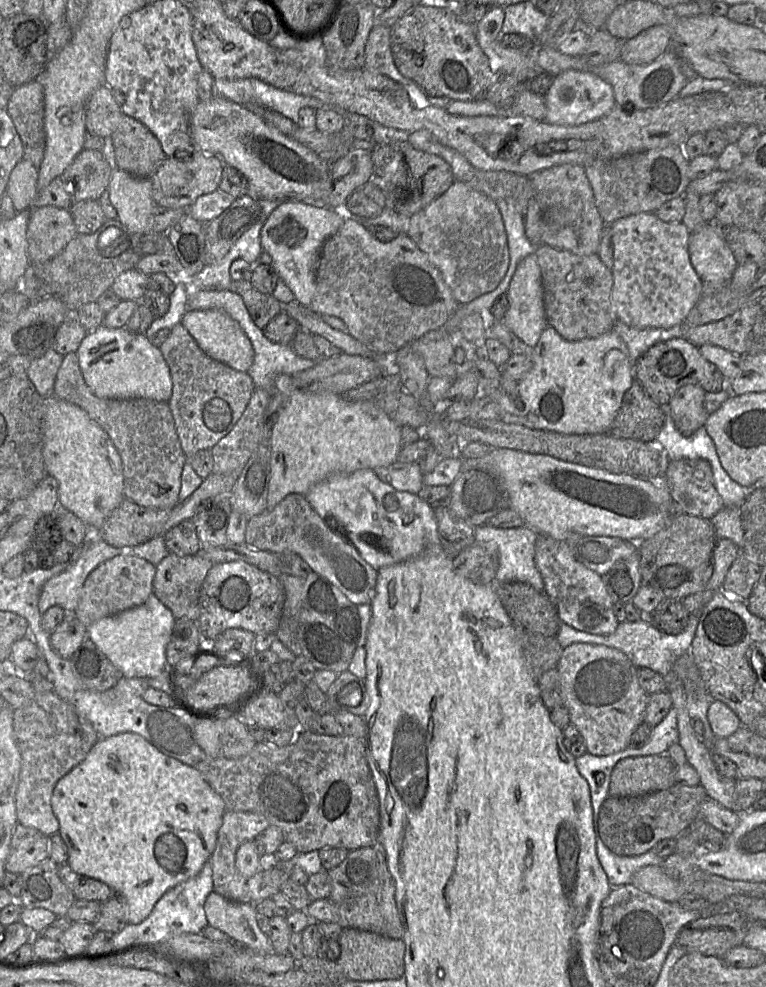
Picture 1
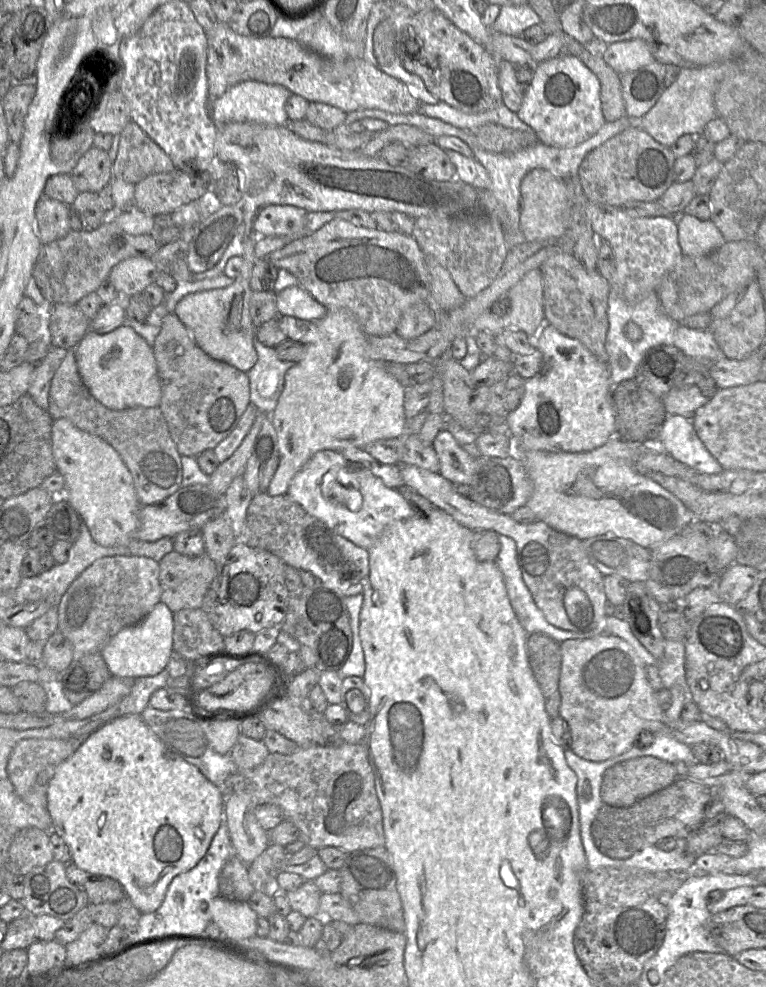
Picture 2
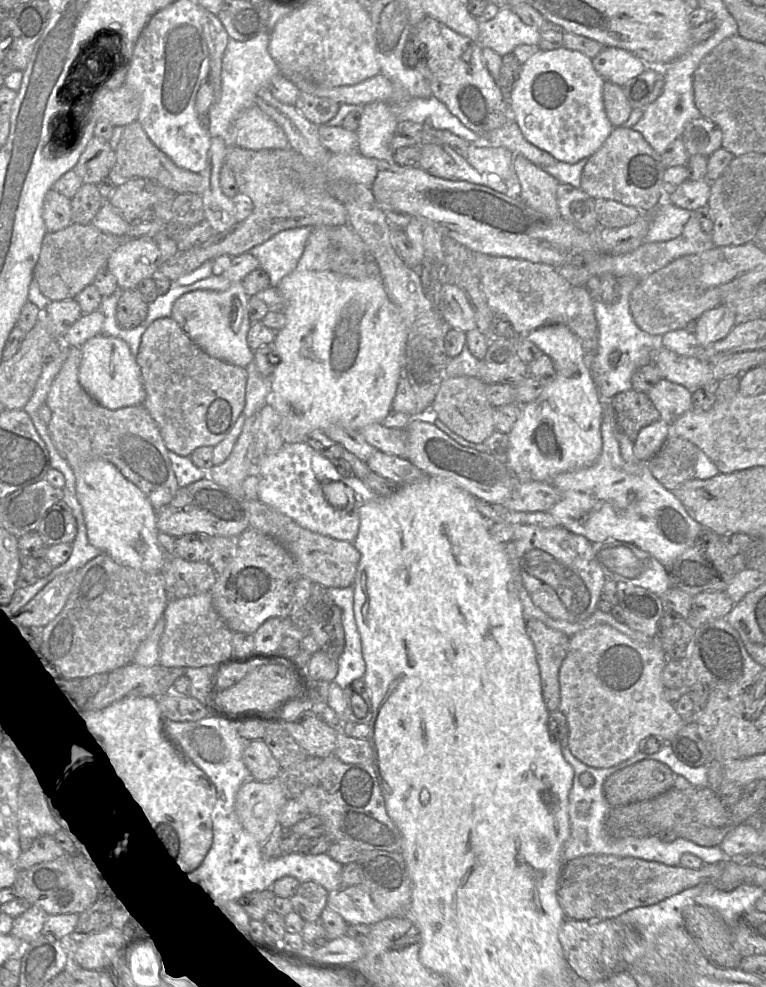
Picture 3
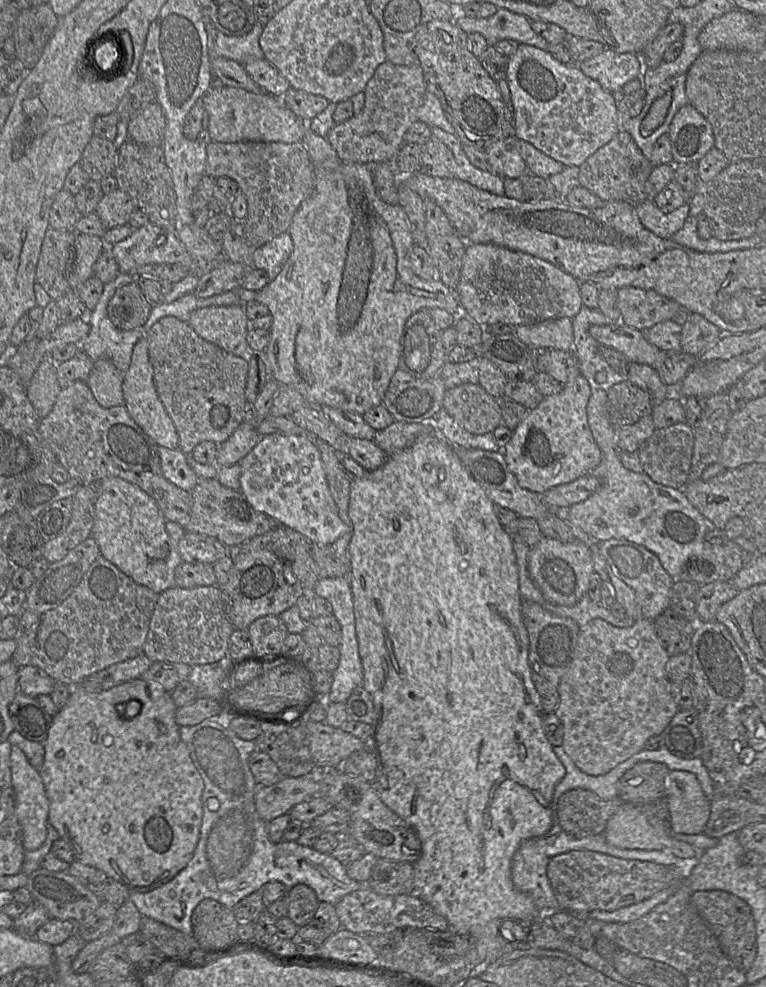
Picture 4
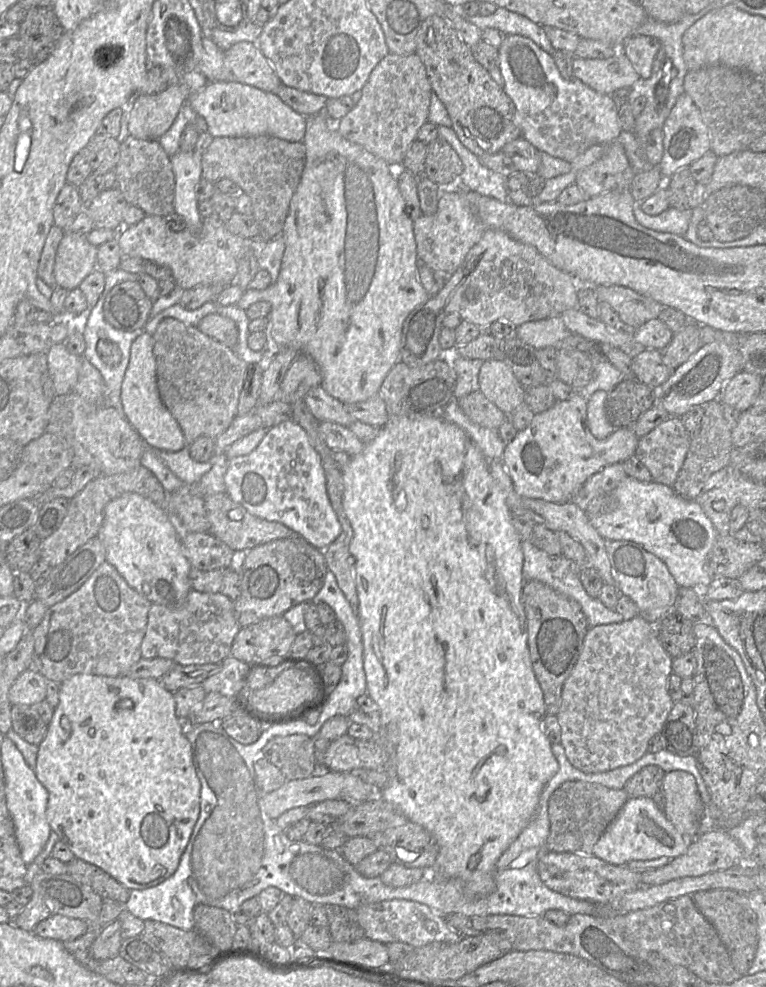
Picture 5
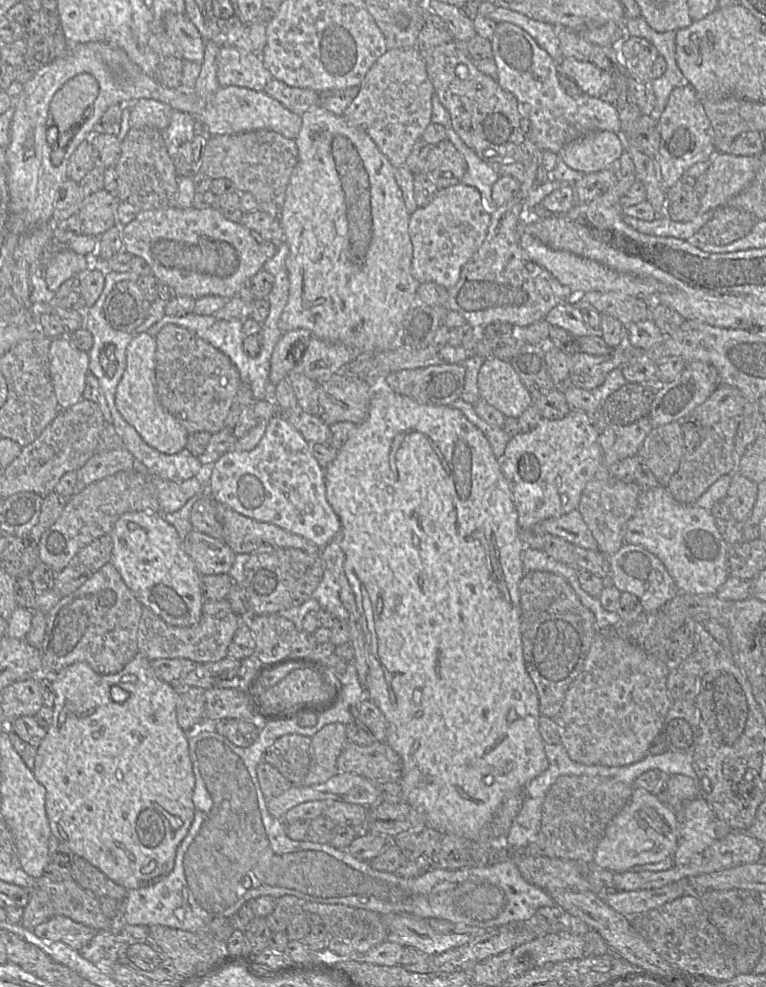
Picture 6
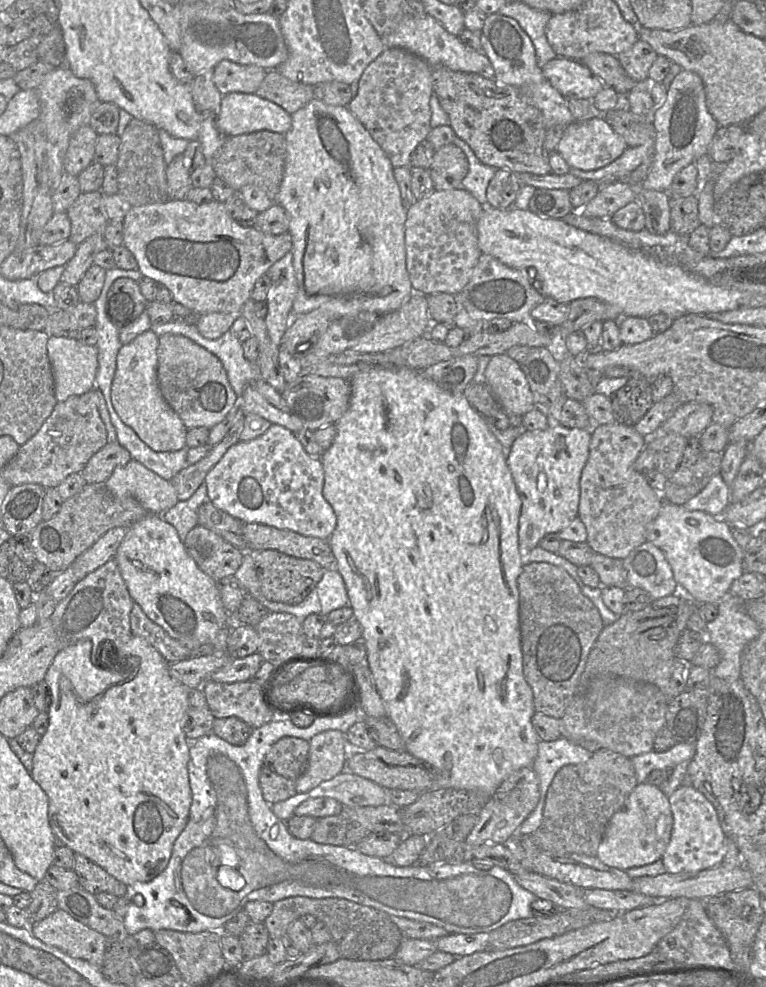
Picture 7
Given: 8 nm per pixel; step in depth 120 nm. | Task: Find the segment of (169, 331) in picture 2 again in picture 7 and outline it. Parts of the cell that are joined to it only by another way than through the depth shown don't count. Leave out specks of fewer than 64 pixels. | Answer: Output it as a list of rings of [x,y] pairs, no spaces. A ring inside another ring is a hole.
[[[175,334],[160,336],[157,359],[160,392],[188,429],[211,429],[221,422],[229,411],[238,407],[239,397],[231,386],[220,359],[191,339]]]

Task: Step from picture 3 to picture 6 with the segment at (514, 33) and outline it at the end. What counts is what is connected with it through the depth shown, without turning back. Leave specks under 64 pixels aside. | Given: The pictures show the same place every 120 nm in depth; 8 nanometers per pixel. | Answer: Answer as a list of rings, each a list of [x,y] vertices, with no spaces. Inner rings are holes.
[[[497,7],[487,17],[497,24],[508,22],[522,28],[554,61],[560,62],[564,59],[558,38],[559,28],[548,23],[533,20],[519,12],[503,7]]]

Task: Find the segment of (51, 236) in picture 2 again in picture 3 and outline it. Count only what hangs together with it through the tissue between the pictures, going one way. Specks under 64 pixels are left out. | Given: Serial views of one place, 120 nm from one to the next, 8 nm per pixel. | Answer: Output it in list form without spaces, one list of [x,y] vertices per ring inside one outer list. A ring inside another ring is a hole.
[[[51,188],[44,197],[43,219],[47,232],[69,226],[72,223],[71,199]]]

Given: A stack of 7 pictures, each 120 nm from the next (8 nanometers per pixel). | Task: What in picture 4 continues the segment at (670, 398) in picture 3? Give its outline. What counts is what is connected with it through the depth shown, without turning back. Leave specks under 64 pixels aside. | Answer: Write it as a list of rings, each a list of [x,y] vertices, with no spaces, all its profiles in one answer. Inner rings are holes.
[[[631,362],[628,369],[631,382],[648,392],[655,401],[662,402],[667,398],[682,398],[678,386],[669,387],[660,378],[658,371],[651,365]]]

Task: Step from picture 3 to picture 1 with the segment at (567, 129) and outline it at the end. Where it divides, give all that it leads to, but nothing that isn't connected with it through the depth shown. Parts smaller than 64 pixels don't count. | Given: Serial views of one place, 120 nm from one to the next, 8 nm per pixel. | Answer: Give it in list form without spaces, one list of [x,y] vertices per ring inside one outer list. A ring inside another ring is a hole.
[[[565,71],[554,78],[545,94],[546,116],[549,124],[576,126],[599,119],[609,113],[617,104],[613,87],[598,76],[580,71]]]

